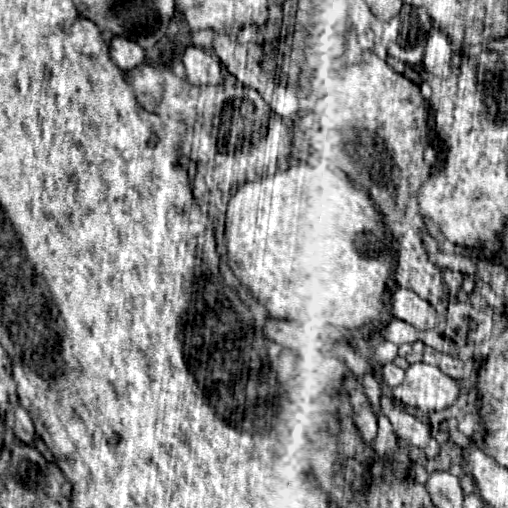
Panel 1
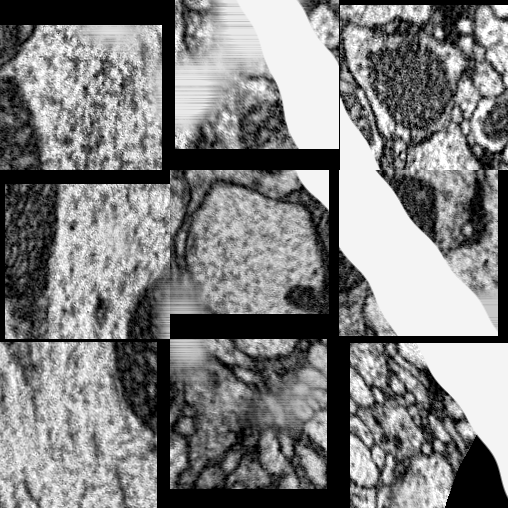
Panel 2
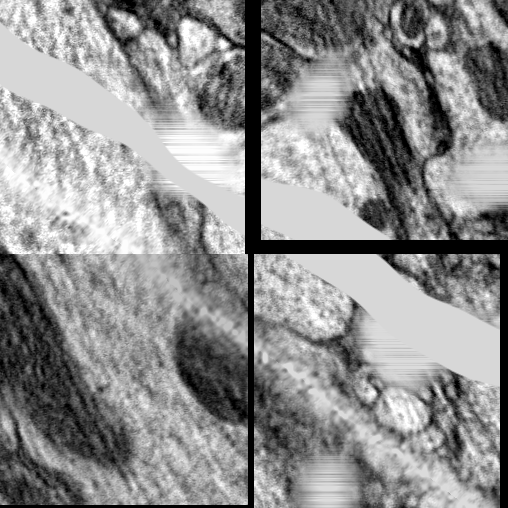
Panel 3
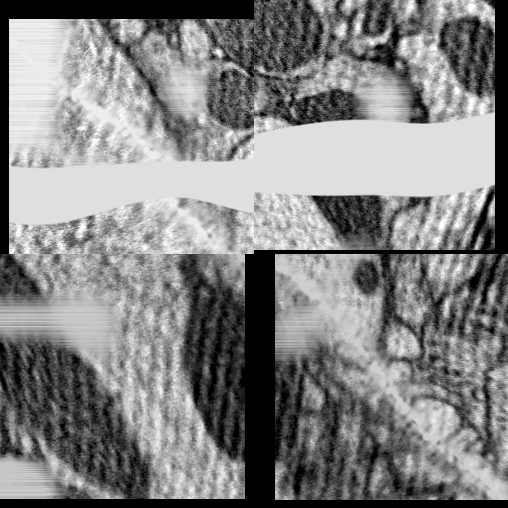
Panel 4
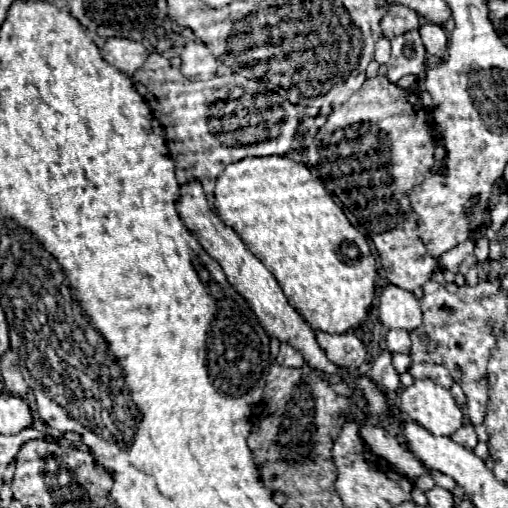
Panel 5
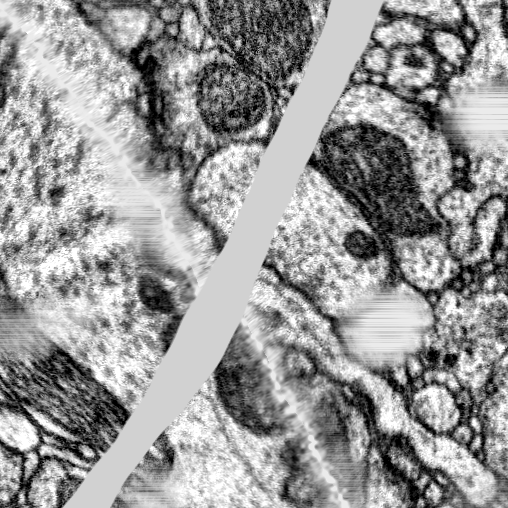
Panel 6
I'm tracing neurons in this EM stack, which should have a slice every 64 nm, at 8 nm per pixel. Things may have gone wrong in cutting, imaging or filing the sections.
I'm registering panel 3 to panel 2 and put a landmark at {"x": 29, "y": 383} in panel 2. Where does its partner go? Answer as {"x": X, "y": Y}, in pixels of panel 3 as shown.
{"x": 116, "y": 460}

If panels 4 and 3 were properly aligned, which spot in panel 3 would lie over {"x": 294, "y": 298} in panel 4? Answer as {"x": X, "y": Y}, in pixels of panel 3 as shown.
{"x": 236, "y": 287}

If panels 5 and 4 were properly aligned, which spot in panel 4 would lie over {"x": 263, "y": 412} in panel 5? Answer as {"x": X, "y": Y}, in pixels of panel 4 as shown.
{"x": 299, "y": 473}

